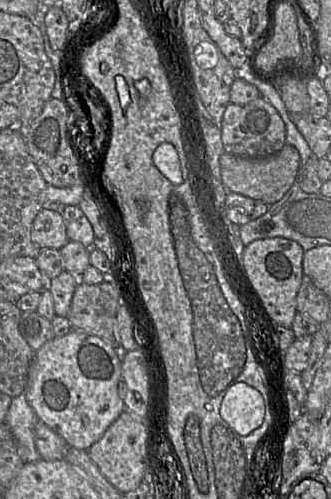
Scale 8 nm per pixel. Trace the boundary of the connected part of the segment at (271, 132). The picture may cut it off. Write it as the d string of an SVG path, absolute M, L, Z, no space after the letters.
M263 97L246 105L229 103L221 122L224 152L240 157L259 158L278 152L286 144L286 126L278 111Z

